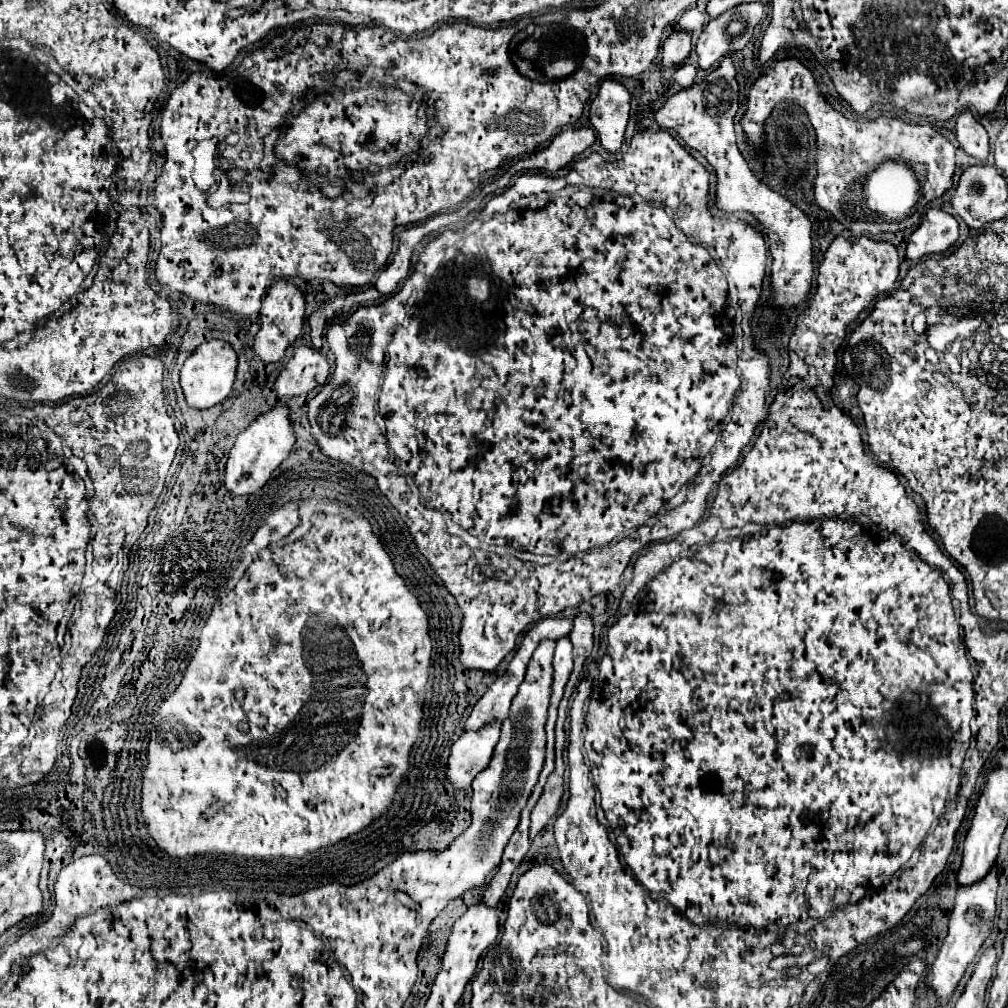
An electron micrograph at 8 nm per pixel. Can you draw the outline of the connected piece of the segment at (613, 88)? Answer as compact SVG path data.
M605 80L591 102L589 120L601 144L609 152L617 152L623 144L625 126L631 110L631 94L617 80Z

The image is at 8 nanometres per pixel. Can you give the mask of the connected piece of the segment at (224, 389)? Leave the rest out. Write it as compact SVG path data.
M209 340L197 346L197 350L185 360L181 368L181 388L185 392L187 404L193 408L211 408L223 402L235 382L237 372L237 354L233 346L225 340Z

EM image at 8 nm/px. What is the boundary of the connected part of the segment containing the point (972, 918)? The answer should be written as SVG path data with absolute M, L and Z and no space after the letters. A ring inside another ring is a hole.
M995 864L995 870L991 870L991 874L987 874L987 878L983 878L983 882L975 882L975 886L959 886L955 908L953 908L953 914L949 920L949 934L937 954L937 960L931 966L931 972L927 974L927 984L933 988L939 1004L945 1004L951 998L965 968L977 956L985 938L991 934L993 924L995 924L997 888L999 888L997 864Z

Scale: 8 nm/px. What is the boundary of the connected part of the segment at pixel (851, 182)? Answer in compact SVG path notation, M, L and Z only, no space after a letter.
M794 57L777 62L769 72L761 74L751 86L749 100L747 100L747 112L743 114L741 124L753 146L763 148L763 144L765 144L763 122L771 114L771 108L781 102L801 102L801 106L805 108L805 112L817 132L817 178L815 178L817 206L831 212L855 236L859 236L859 234L875 236L877 232L885 232L885 230L889 230L889 232L907 230L911 224L913 214L907 214L897 220L891 214L881 214L881 212L869 208L863 188L865 188L867 176L879 164L889 162L889 160L909 164L921 184L919 202L923 206L929 204L931 200L943 196L943 192L953 186L955 146L943 134L939 134L929 124L907 124L899 118L889 118L889 116L881 116L875 120L843 116L823 98L817 82L813 78L813 72Z

